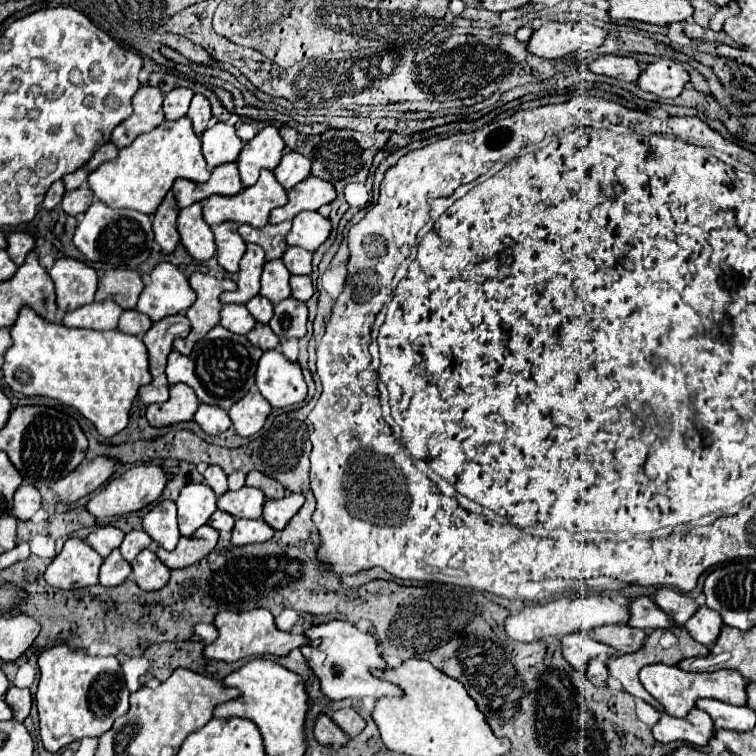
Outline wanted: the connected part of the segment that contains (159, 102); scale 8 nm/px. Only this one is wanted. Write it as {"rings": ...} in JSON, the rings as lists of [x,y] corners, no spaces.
{"rings":[[[145,84],[133,96],[133,114],[113,130],[111,140],[117,144],[117,148],[123,148],[139,134],[151,132],[163,120],[163,92]]]}

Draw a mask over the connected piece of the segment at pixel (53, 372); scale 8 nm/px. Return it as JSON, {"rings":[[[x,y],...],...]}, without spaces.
{"rings":[[[23,306],[15,324],[11,326],[13,346],[5,352],[3,376],[5,382],[25,396],[49,396],[65,406],[77,408],[87,420],[93,422],[101,436],[113,436],[121,432],[129,422],[129,408],[137,394],[137,388],[151,380],[147,366],[147,348],[141,338],[125,334],[121,330],[91,330],[69,328],[59,322],[49,322],[37,316],[35,310]]]}

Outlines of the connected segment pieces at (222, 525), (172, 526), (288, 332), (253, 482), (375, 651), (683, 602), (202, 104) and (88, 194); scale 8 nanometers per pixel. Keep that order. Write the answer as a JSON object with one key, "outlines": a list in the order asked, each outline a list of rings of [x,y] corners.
{"outlines":[[[[217,510],[211,518],[209,518],[209,522],[207,522],[209,526],[213,526],[215,530],[231,530],[233,528],[233,524],[235,524],[235,518],[231,516],[231,514],[227,514],[227,512],[223,512],[223,510]]],[[[163,500],[155,504],[143,516],[143,530],[153,538],[153,542],[161,544],[165,550],[173,550],[179,542],[179,526],[177,526],[177,506],[173,500]]],[[[289,296],[283,302],[275,304],[275,314],[269,322],[271,330],[281,336],[281,340],[285,338],[301,338],[305,336],[305,324],[307,324],[307,306],[305,302],[297,302],[297,298]]],[[[257,470],[247,474],[247,482],[245,484],[263,490],[263,494],[267,498],[281,498],[285,494],[285,488],[281,486],[281,482],[277,482],[275,478],[271,478],[271,476],[263,474],[263,472],[257,472]]],[[[333,620],[327,624],[319,624],[313,630],[309,630],[307,636],[309,638],[321,638],[319,646],[303,646],[301,652],[307,660],[307,664],[311,666],[311,670],[315,672],[315,676],[321,682],[321,692],[327,698],[339,700],[339,698],[365,698],[371,696],[375,700],[385,698],[385,696],[399,696],[403,694],[401,688],[397,688],[391,682],[379,680],[371,674],[371,670],[385,670],[387,662],[379,652],[379,644],[377,640],[369,634],[369,632],[359,632],[351,622],[345,620]]],[[[657,588],[653,602],[679,626],[683,626],[695,612],[697,612],[697,602],[671,590],[671,588]]],[[[195,94],[193,100],[191,100],[187,116],[193,122],[193,130],[197,134],[201,134],[207,128],[207,122],[211,118],[211,104],[209,104],[209,100],[203,94]]],[[[79,186],[77,190],[73,192],[65,192],[63,194],[63,200],[61,200],[61,208],[71,214],[71,216],[77,216],[81,212],[85,212],[93,202],[93,192],[87,188],[87,186]]]]}

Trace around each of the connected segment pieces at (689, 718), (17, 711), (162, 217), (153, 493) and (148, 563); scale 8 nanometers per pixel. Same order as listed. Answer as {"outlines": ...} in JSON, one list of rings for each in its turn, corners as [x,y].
{"outlines":[[[[699,708],[689,710],[685,718],[673,718],[669,714],[663,714],[659,722],[653,726],[655,740],[665,744],[679,740],[689,746],[701,748],[707,744],[711,734],[713,734],[713,722],[709,722],[709,716]]],[[[11,686],[5,694],[5,702],[13,708],[15,720],[23,722],[29,716],[29,710],[31,710],[31,692],[29,692],[29,688]]],[[[169,192],[163,202],[159,204],[157,212],[153,214],[153,232],[155,232],[155,242],[161,246],[163,254],[171,254],[179,242],[179,232],[177,232],[177,214],[179,214],[179,206],[177,200],[173,196],[173,192]]],[[[133,466],[129,470],[125,470],[121,476],[113,478],[111,482],[107,482],[89,502],[87,502],[87,510],[97,516],[97,518],[107,518],[107,516],[123,516],[129,512],[137,512],[141,508],[145,508],[147,504],[155,502],[163,488],[165,488],[167,476],[159,466]]],[[[149,548],[141,550],[137,558],[131,562],[131,566],[135,582],[139,584],[141,590],[157,590],[169,582],[171,570]]]]}

